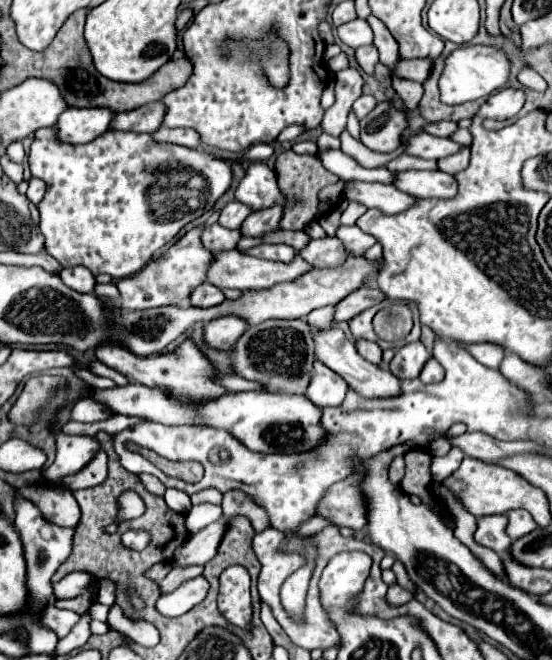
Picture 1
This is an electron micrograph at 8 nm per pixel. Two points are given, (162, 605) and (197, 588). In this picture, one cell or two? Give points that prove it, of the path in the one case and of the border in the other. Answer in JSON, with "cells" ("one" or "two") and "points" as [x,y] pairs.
{"cells":"one","points":[[182,594]]}

